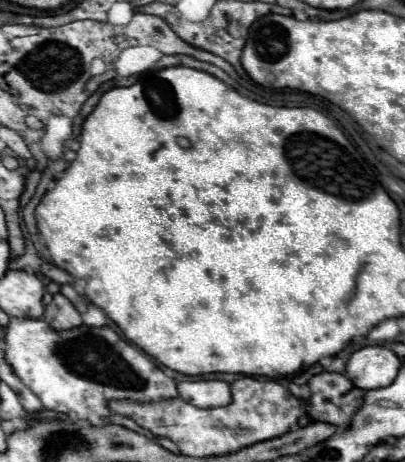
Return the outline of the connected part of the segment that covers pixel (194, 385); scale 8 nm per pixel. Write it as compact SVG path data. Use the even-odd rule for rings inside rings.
M181 381L177 383L179 397L195 407L209 409L209 407L223 407L229 405L231 391L225 381Z

